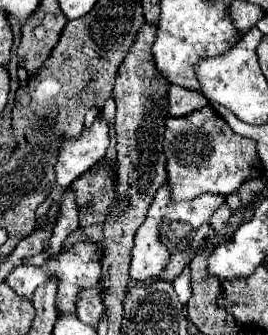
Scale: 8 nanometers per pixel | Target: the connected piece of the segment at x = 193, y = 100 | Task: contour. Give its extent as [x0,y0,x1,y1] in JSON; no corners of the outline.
[167,86,209,116]

